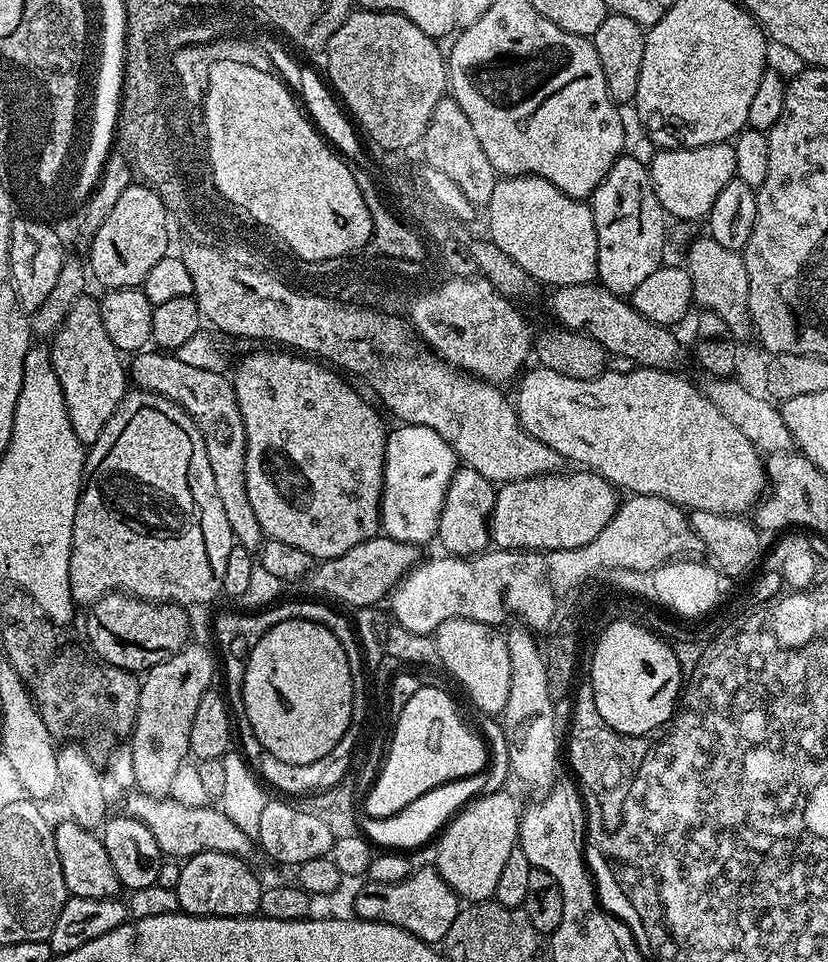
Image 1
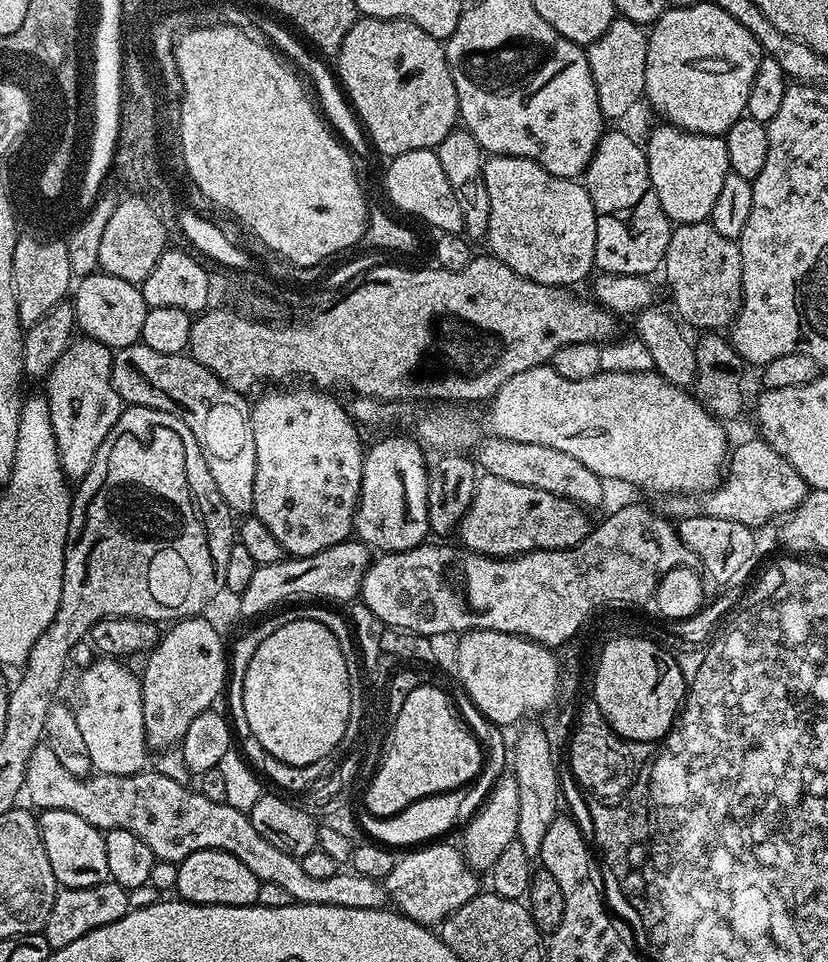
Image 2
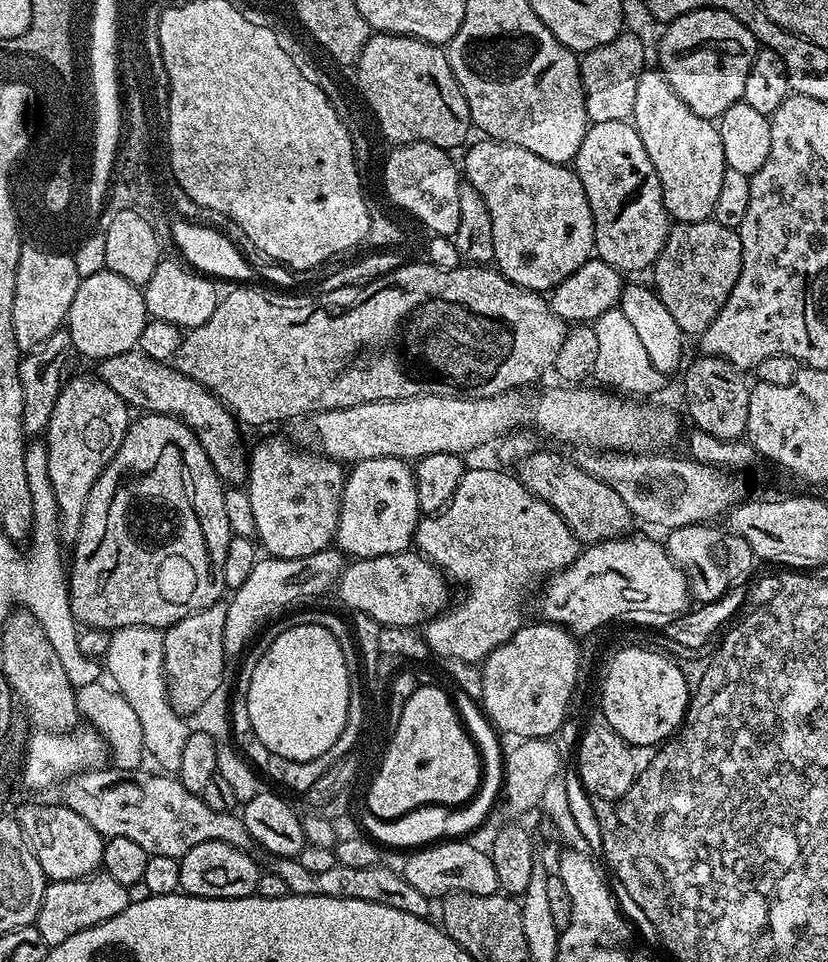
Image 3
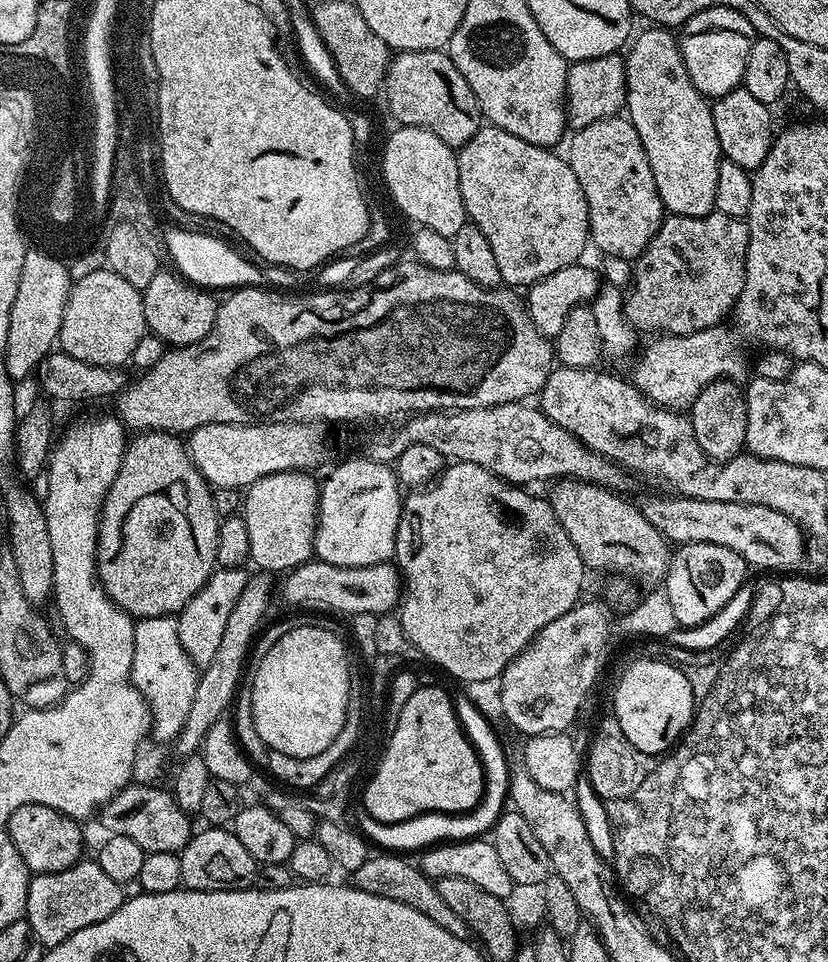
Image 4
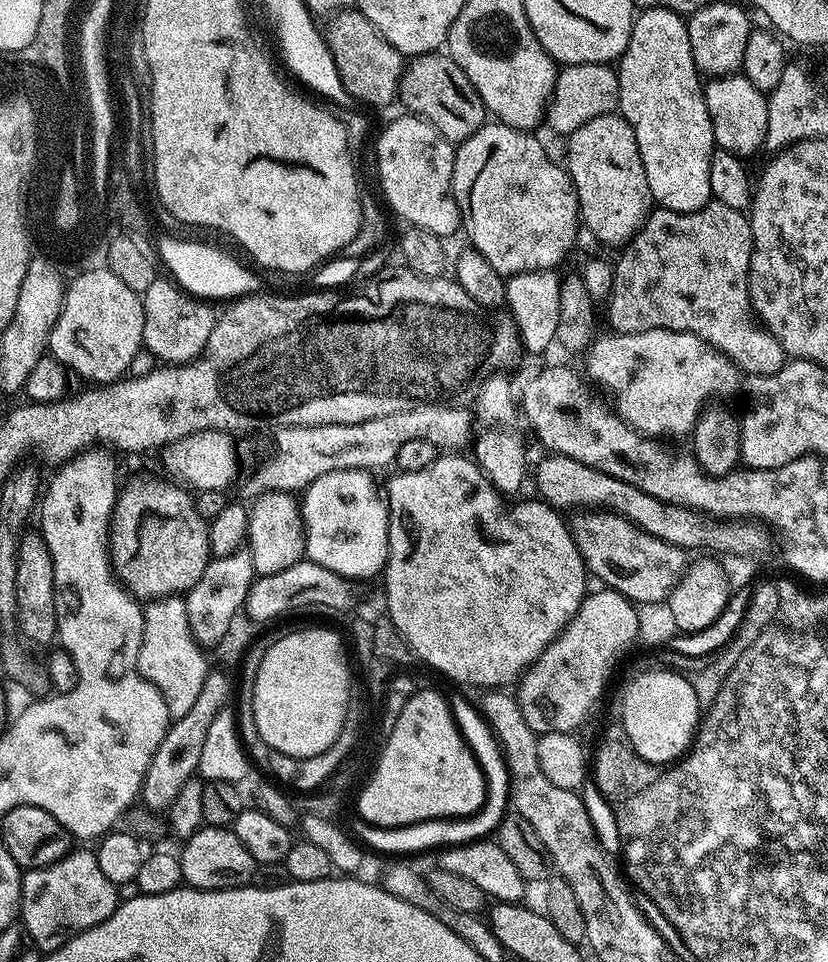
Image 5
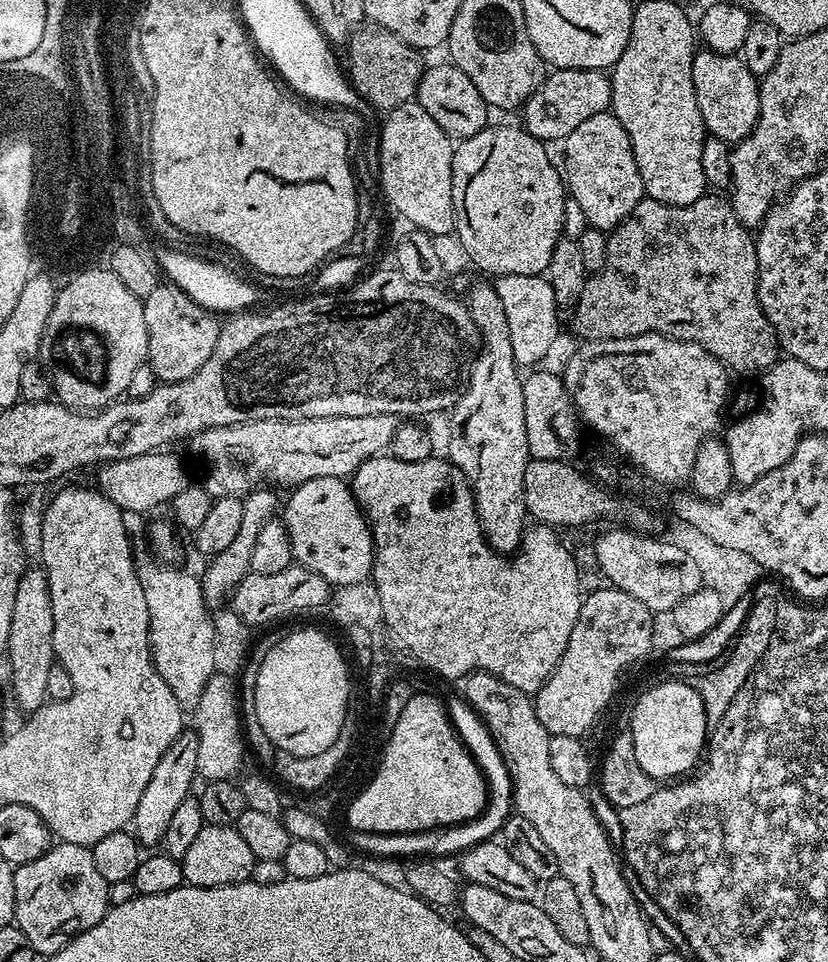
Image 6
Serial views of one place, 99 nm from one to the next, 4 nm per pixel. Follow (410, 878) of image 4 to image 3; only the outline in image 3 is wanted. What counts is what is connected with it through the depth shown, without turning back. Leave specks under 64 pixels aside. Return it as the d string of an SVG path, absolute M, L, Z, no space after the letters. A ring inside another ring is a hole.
M274 856L270 860L270 870L282 882L286 882L293 896L325 896L326 898L358 898L358 902L378 902L378 906L394 906L394 910L406 910L406 914L427 917L430 898L420 890L414 890L410 882L399 871L387 868L384 862L374 866L351 867L335 864L323 874L305 870L298 858Z

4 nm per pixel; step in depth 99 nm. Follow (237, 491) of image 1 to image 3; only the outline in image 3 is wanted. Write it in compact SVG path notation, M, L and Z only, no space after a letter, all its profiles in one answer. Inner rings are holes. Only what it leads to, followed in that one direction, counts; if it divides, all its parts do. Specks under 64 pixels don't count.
M139 350L114 354L110 358L99 361L98 368L100 368L98 379L106 386L110 386L110 390L114 390L114 394L118 394L118 398L122 398L133 409L140 408L136 410L143 410L148 414L175 416L186 427L191 428L199 438L202 450L206 450L214 470L220 475L225 485L240 486L247 481L250 456L246 450L244 453L244 440L240 437L241 425L234 413L208 388L203 388L197 380L179 372L171 363L150 358L145 352Z

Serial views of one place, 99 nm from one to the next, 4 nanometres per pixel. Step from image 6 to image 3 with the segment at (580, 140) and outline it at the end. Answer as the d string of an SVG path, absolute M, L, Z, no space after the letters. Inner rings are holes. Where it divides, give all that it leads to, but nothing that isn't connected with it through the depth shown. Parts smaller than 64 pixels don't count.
M628 120L598 122L597 124L589 123L586 138L582 138L582 146L578 146L578 154L574 161L574 170L582 182L582 190L586 190L586 198L590 202L590 210L594 218L594 234L596 235L595 255L599 257L599 259L605 260L610 266L614 266L621 274L640 272L643 268L644 271L651 269L652 265L656 263L658 254L662 250L662 246L668 237L670 217L664 205L664 199L662 198L662 186L658 182L658 170L654 170L654 162L650 162L650 154L646 154L646 146L642 146L642 138L638 138L638 130L635 124Z

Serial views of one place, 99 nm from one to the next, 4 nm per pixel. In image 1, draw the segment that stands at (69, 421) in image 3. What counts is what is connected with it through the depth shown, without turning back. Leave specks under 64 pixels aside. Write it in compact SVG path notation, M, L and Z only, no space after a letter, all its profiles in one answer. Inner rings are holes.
M85 294L70 306L66 322L50 340L52 366L61 383L62 398L69 414L70 426L84 446L90 446L102 434L102 426L110 422L110 414L118 410L130 380L126 375L126 364L122 353L110 342L106 326L102 326L99 299Z

